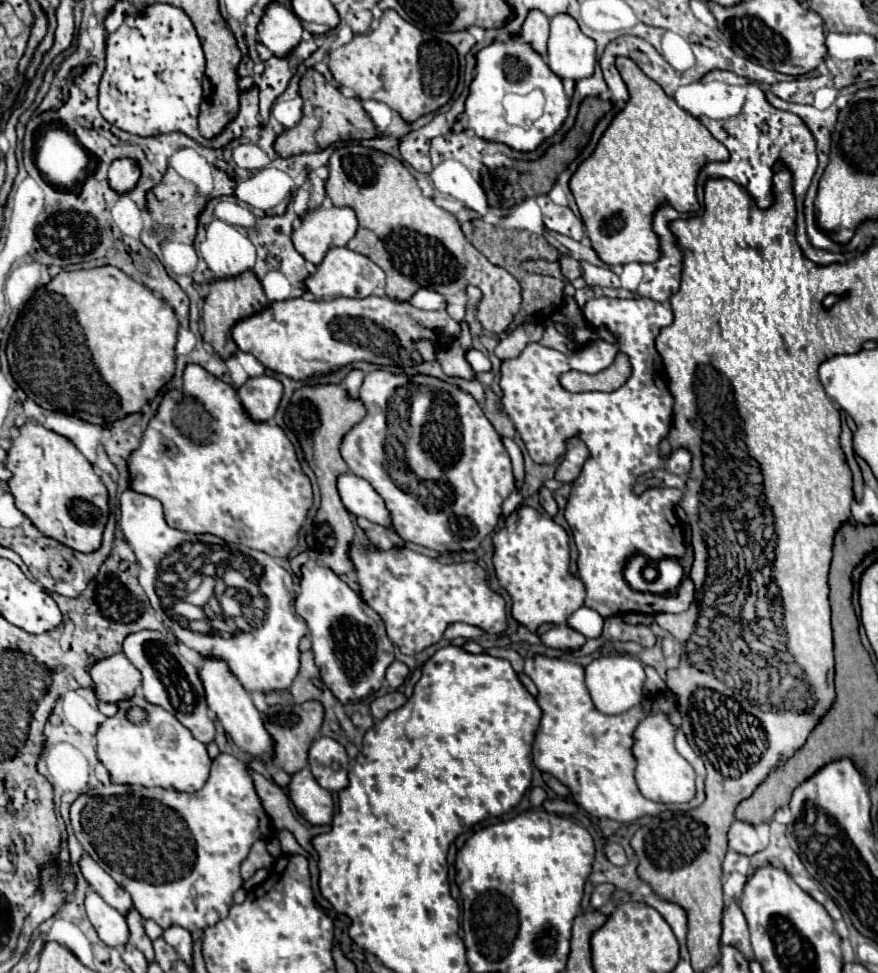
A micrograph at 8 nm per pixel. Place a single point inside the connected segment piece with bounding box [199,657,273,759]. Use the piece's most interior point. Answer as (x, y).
(225, 695)

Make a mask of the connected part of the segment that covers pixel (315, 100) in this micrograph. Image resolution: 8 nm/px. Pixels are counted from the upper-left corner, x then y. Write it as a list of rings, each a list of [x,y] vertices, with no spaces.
[[[307,69],[303,73],[303,77],[299,81],[299,95],[303,99],[303,117],[295,127],[285,129],[275,139],[273,149],[277,151],[277,155],[291,157],[291,155],[299,155],[305,151],[321,151],[337,141],[369,139],[369,137],[377,135],[375,125],[363,111],[361,103],[357,99],[349,99],[349,97],[341,95],[341,91],[337,87],[333,87],[331,83],[327,83],[327,79],[321,73],[317,73],[315,69]]]

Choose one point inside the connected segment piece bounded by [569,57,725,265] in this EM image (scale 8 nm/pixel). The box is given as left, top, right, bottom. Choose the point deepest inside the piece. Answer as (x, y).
(652, 151)

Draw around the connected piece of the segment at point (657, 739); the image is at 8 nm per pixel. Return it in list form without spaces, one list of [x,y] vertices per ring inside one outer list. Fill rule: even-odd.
[[[655,697],[653,709],[639,723],[637,735],[633,735],[635,743],[631,753],[637,761],[635,781],[643,797],[657,803],[687,803],[695,797],[695,771],[693,767],[677,753],[675,749],[675,733],[677,725],[671,723],[671,713],[677,709],[677,701],[671,697]]]

